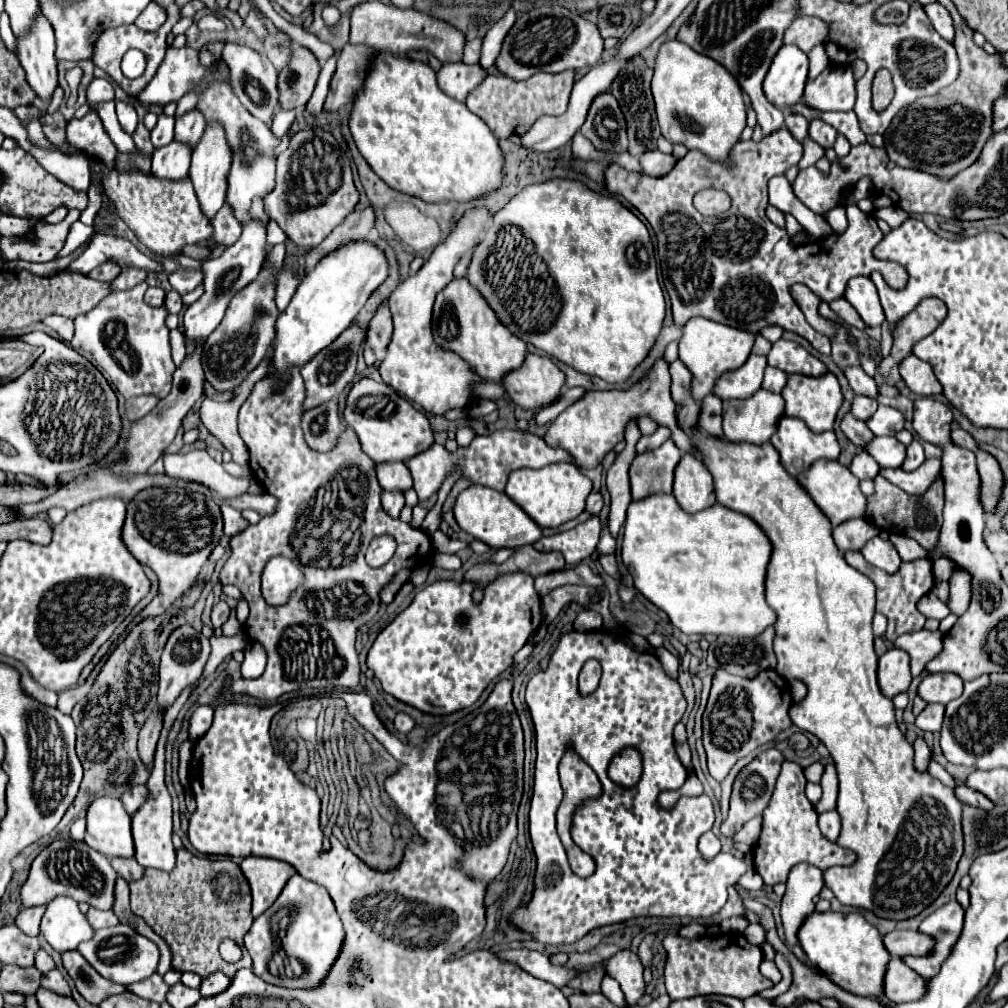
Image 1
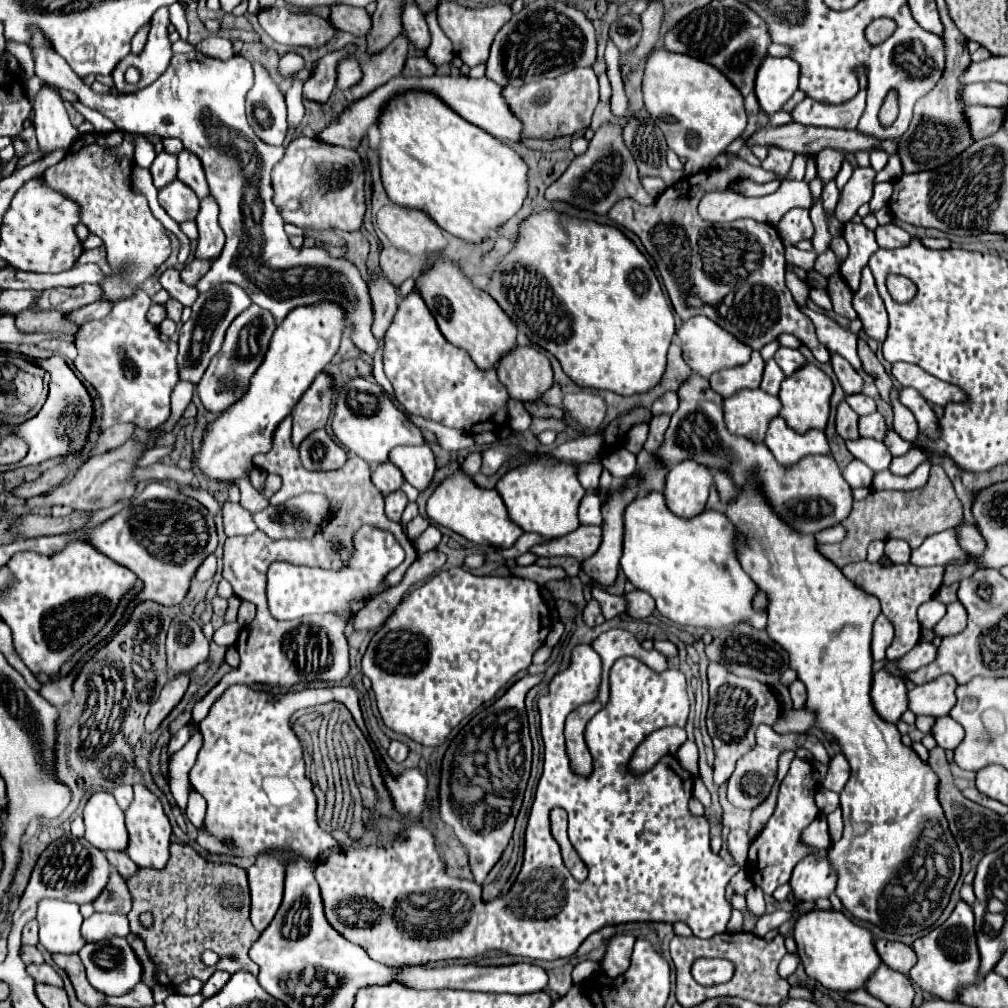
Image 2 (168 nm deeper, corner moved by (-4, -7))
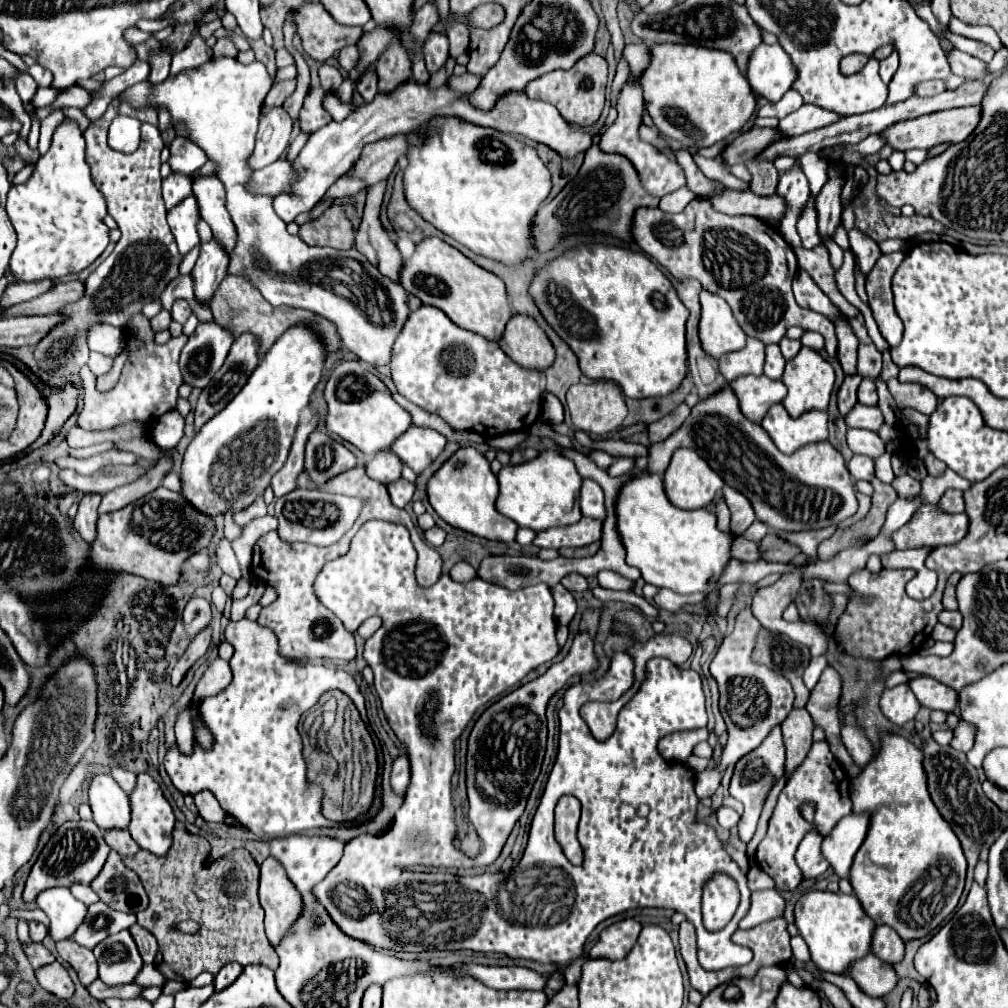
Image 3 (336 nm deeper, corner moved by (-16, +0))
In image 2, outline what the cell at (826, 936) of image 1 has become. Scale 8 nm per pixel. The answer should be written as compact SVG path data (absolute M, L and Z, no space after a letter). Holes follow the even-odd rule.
M816 908L800 916L794 926L794 940L798 944L798 956L806 968L806 974L828 990L844 994L860 990L866 986L866 980L872 976L872 972L876 972L876 968L882 964L872 932L836 910Z

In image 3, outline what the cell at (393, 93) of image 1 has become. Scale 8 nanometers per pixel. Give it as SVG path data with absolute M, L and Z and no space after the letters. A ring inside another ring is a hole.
M440 117L430 121L424 131L426 129L432 133L428 133L422 145L408 149L410 163L404 171L404 193L408 205L432 227L446 233L476 255L504 263L506 267L526 261L532 249L532 225L536 211L552 187L550 171L540 161L536 151L512 135L496 129L484 129L456 117Z

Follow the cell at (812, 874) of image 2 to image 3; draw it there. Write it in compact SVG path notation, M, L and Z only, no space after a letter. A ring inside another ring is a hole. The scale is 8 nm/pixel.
M848 813L844 815L832 833L822 841L822 855L838 877L848 877L852 859L860 849L870 825L870 813Z

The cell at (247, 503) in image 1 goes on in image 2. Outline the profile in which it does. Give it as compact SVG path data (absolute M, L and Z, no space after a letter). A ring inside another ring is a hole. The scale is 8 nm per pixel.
M300 494L284 506L256 512L256 526L270 538L310 538L328 518L330 502L322 494Z

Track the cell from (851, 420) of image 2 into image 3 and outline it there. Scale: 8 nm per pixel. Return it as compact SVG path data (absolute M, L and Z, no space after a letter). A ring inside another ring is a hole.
M858 373L844 377L844 383L838 389L838 409L842 415L846 415L858 403L856 401L856 389L858 389L860 381L862 381L862 377Z

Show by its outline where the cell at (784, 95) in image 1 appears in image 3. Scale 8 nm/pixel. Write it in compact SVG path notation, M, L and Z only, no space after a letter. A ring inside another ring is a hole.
M762 43L752 51L746 77L750 81L750 87L758 95L766 97L768 101L780 101L780 97L792 87L796 79L796 69L778 43Z

